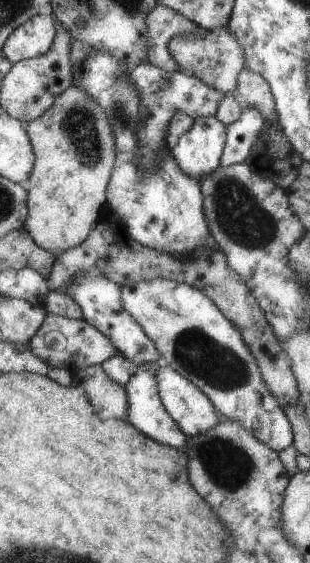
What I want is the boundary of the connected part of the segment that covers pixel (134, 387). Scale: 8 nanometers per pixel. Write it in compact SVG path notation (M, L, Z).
M147 362L133 366L129 379L124 383L127 400L125 420L139 433L143 433L145 437L154 442L184 451L182 447L185 445L185 435L160 402L153 371L155 364L154 362Z

